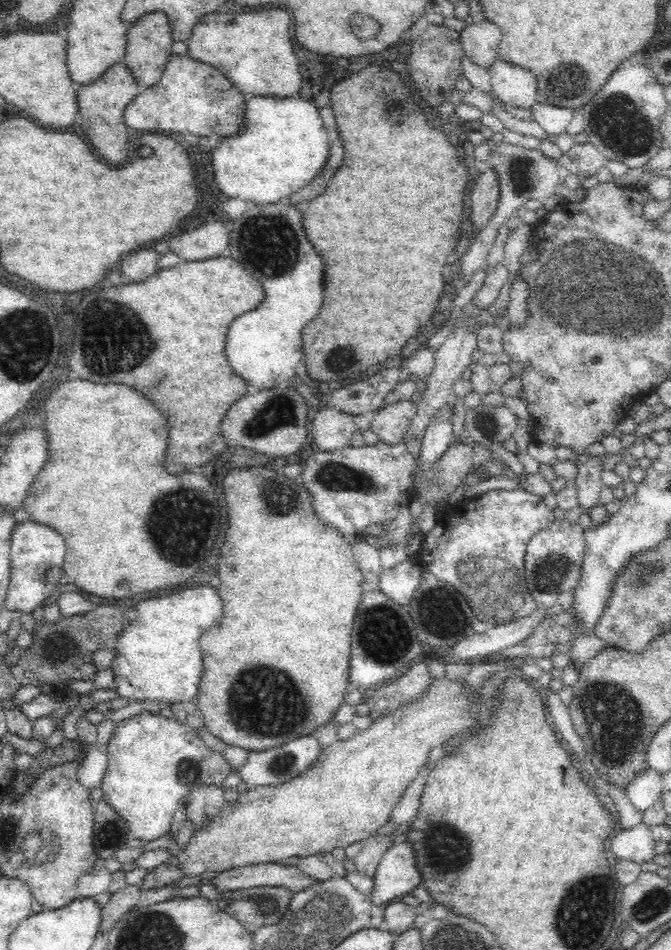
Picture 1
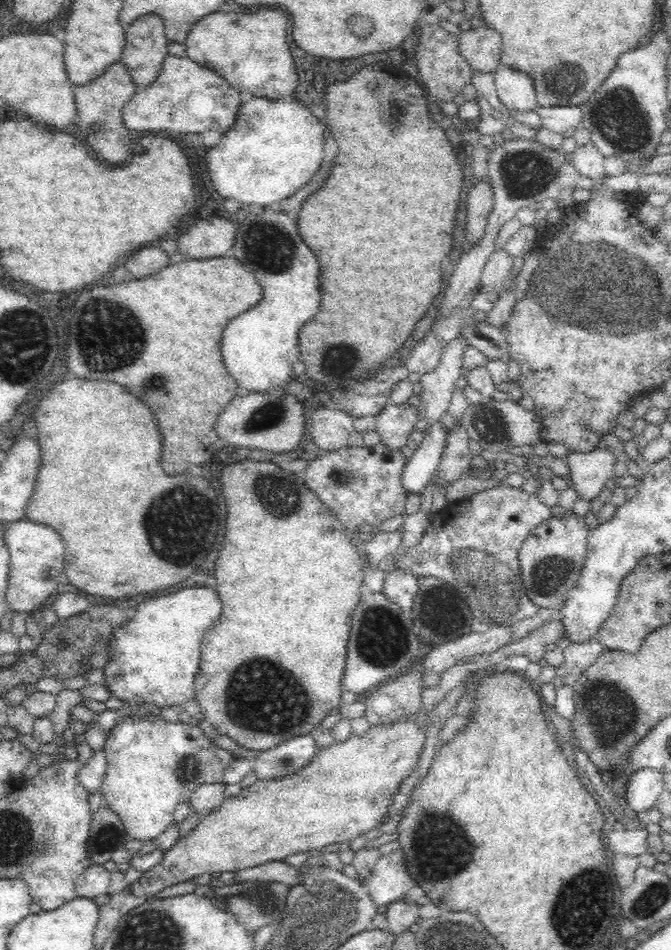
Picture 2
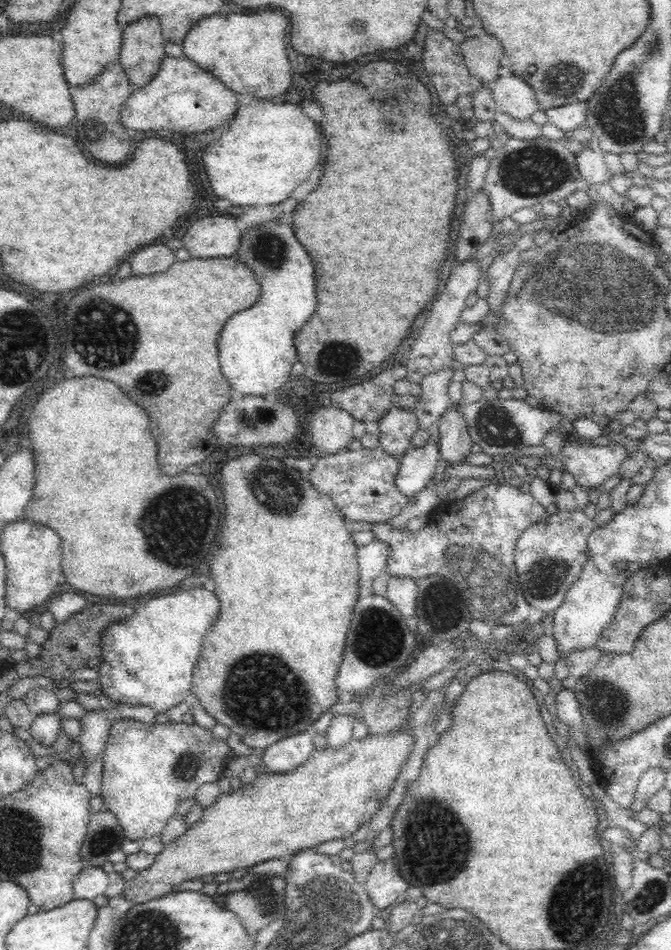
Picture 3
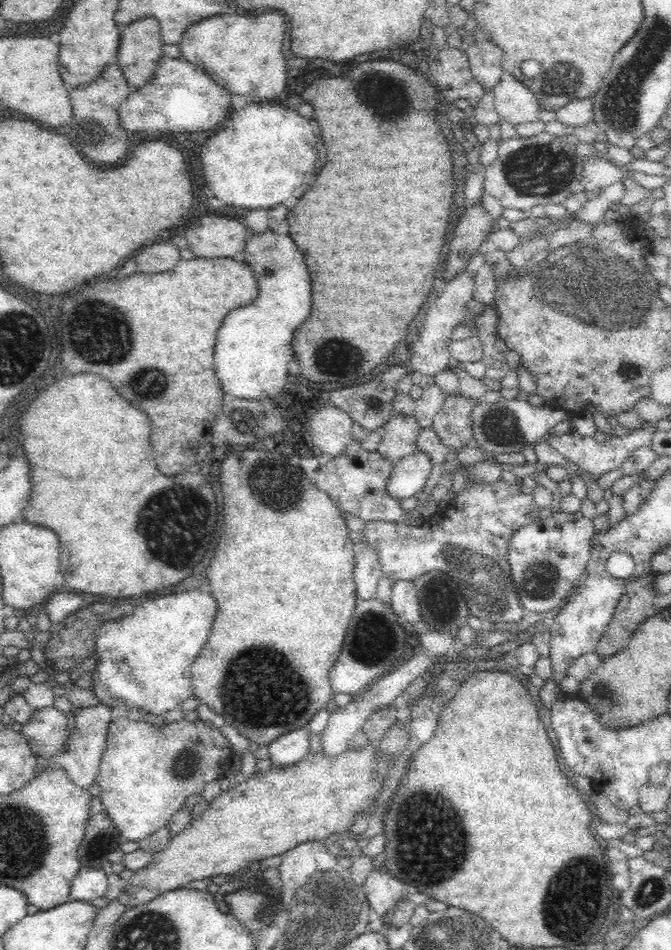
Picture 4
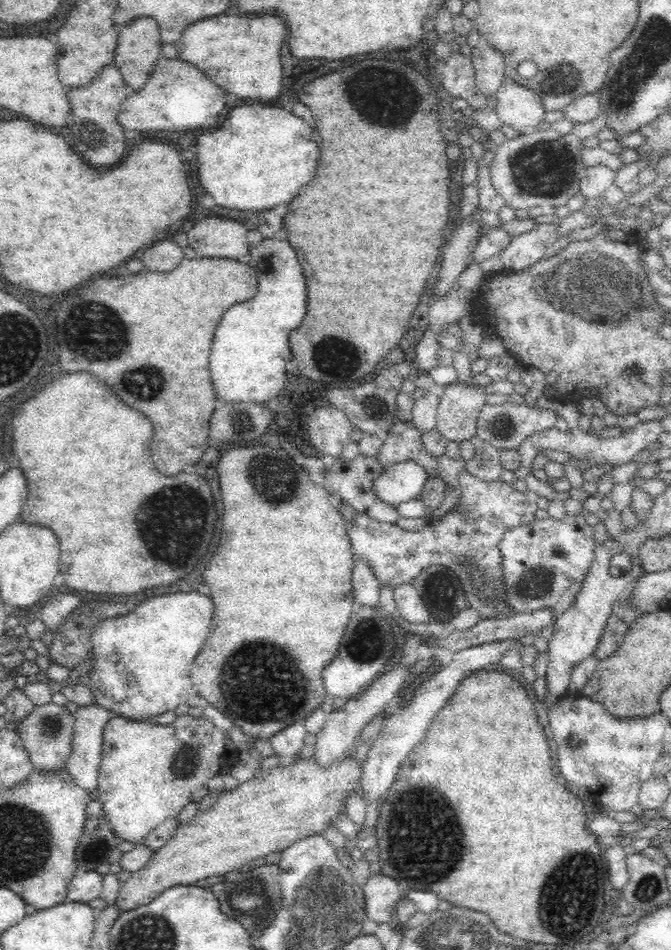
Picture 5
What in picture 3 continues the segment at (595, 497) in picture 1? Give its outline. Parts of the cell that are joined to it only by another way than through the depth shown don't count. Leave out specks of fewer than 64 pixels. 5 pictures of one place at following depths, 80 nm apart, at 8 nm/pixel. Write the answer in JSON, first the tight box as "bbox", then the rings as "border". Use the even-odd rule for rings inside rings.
{"bbox":[560,441,630,490],"border":[[[609,441],[606,446],[588,442],[564,442],[560,449],[560,458],[565,464],[564,470],[572,472],[576,483],[590,489],[599,490],[608,478],[614,476],[620,463],[630,456],[626,445]]]}

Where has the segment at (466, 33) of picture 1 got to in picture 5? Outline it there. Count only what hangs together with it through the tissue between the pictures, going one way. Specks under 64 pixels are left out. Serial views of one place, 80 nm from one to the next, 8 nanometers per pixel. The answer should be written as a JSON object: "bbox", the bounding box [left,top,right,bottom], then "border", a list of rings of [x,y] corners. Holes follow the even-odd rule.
{"bbox":[467,45,505,97],"border":[[[484,45],[467,53],[475,68],[477,87],[487,97],[496,97],[505,77],[504,55]]]}

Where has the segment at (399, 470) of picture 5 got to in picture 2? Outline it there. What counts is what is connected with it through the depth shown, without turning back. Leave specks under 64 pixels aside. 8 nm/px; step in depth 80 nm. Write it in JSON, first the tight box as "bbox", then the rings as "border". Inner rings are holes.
{"bbox":[401,421,447,494],"border":[[[439,421],[432,423],[424,431],[424,440],[414,450],[412,456],[407,458],[404,464],[404,472],[401,475],[402,487],[408,494],[420,493],[439,468],[441,454],[446,444],[447,428],[444,428]]]}

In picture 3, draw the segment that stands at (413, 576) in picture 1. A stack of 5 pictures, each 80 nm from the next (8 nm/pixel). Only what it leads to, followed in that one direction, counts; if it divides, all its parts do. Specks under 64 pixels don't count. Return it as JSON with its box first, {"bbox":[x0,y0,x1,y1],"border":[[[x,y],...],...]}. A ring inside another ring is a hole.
{"bbox":[387,577,417,623],"border":[[[389,577],[387,599],[402,613],[402,617],[413,623],[416,619],[417,586],[413,578]]]}

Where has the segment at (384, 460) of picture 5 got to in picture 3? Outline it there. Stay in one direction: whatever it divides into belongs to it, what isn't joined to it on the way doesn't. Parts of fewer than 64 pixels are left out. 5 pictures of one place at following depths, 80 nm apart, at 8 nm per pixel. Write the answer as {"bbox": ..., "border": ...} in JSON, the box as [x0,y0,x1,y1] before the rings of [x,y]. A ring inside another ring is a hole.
{"bbox":[379,408,419,457],"border":[[[391,408],[388,410],[379,420],[379,447],[387,452],[390,456],[397,457],[398,455],[404,456],[408,449],[411,447],[410,439],[414,436],[414,433],[419,429],[419,422],[416,413],[410,410],[404,410],[402,408]]]}

